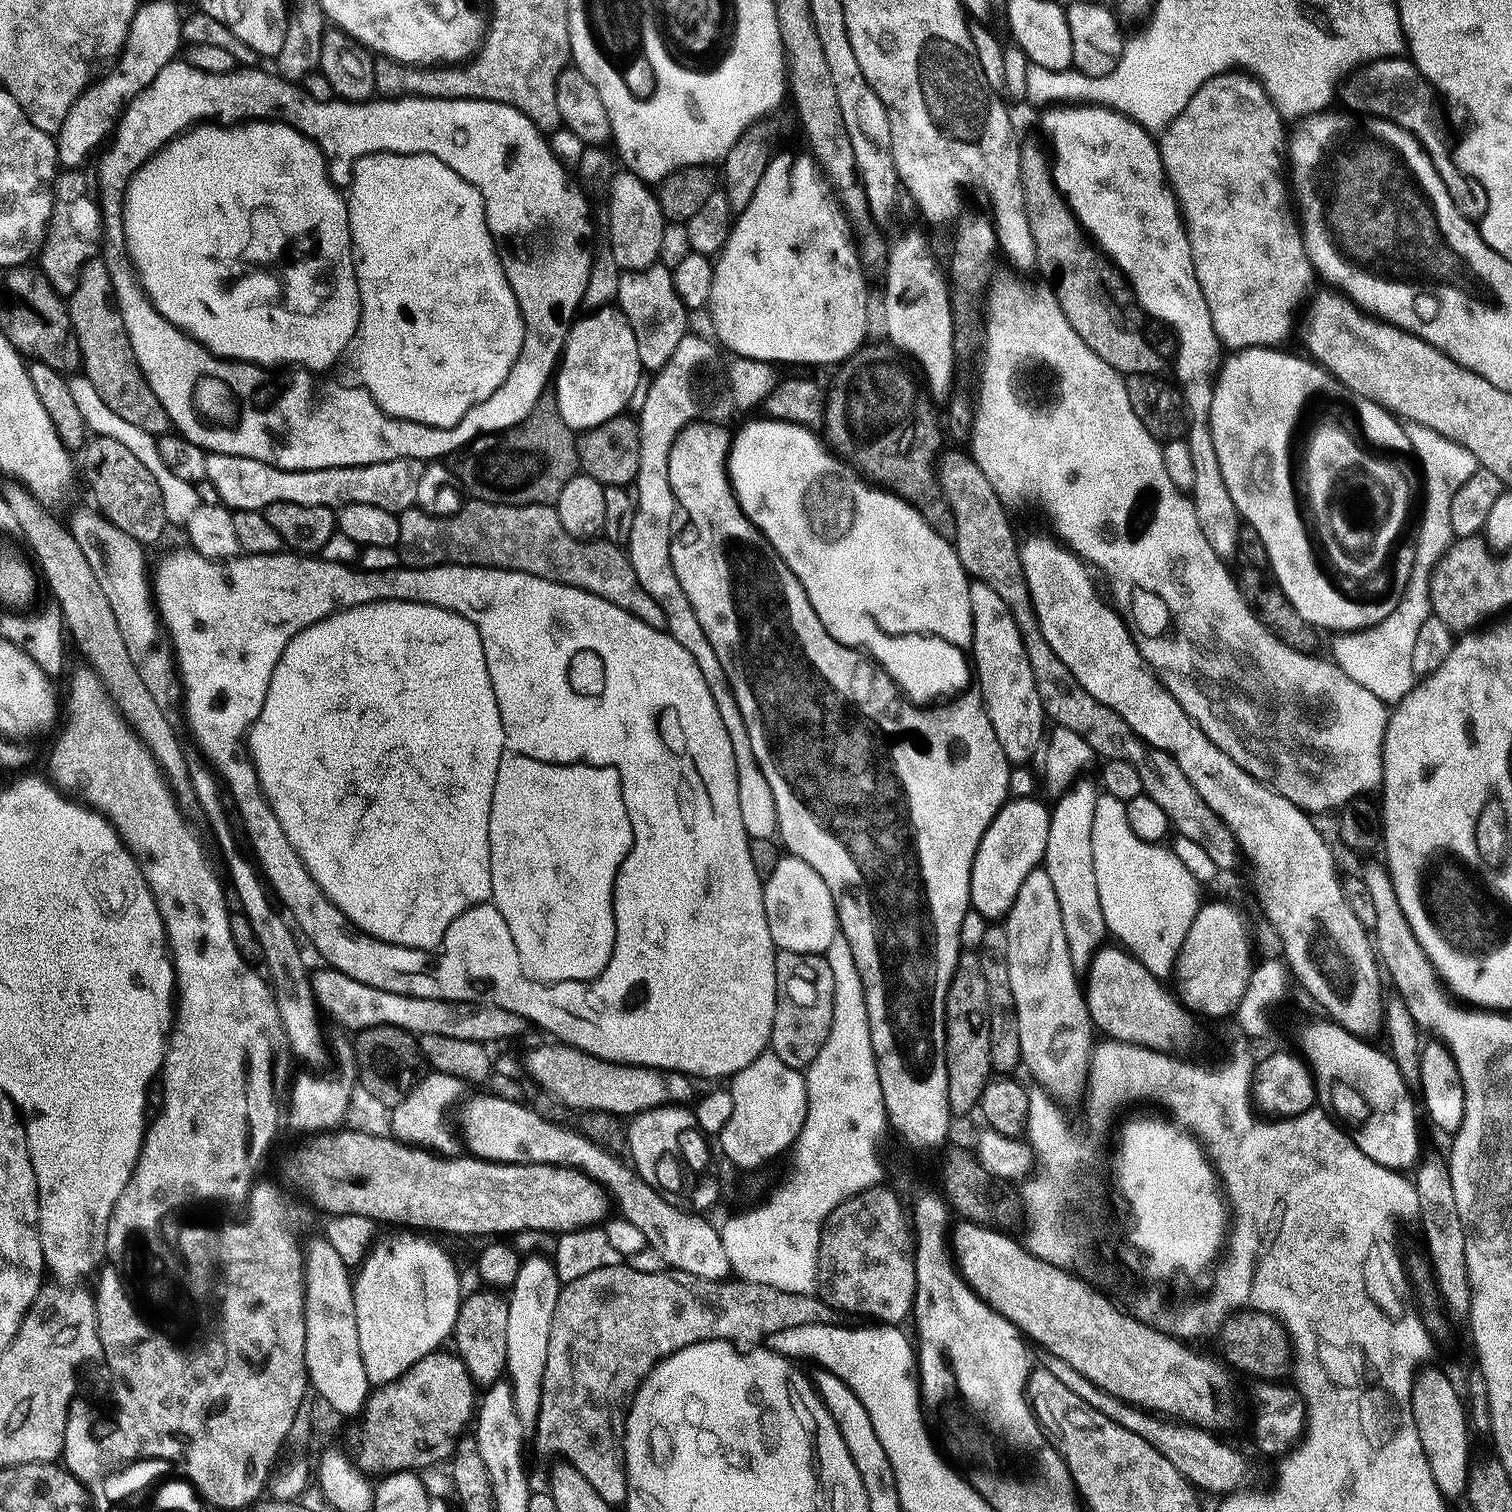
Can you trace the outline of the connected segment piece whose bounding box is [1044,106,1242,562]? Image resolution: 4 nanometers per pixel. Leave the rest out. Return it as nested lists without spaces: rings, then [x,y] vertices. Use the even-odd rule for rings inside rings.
[[[1052,106],[1045,112],[1048,113],[1044,116],[1044,132],[1052,140],[1056,154],[1053,169],[1056,188],[1080,221],[1080,227],[1124,271],[1125,278],[1132,283],[1132,292],[1141,310],[1161,320],[1176,335],[1176,344],[1180,349],[1176,352],[1175,383],[1182,393],[1182,408],[1186,413],[1186,441],[1193,455],[1196,477],[1190,499],[1197,508],[1198,526],[1202,526],[1206,542],[1214,546],[1214,554],[1218,554],[1221,560],[1231,561],[1231,556],[1240,548],[1242,517],[1238,506],[1234,506],[1230,498],[1230,490],[1226,490],[1226,478],[1222,478],[1222,466],[1218,462],[1218,450],[1214,450],[1212,437],[1212,403],[1216,378],[1222,367],[1222,345],[1196,273],[1192,239],[1188,236],[1180,202],[1168,182],[1168,172],[1164,168],[1157,137],[1147,132],[1141,124],[1135,124],[1131,118],[1111,108]]]

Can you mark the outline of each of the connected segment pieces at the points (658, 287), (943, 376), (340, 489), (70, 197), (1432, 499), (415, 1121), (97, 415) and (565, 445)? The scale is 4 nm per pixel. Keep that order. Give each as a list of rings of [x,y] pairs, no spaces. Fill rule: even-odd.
[[[657,266],[645,272],[625,272],[622,286],[618,286],[618,307],[630,322],[634,338],[638,338],[638,358],[645,373],[662,371],[666,362],[674,358],[674,350],[678,350],[678,346],[682,346],[690,334],[690,309],[682,302],[682,298],[678,298],[673,269]]]
[[[920,232],[906,233],[897,244],[891,245],[886,275],[888,290],[884,294],[884,324],[888,327],[887,343],[915,361],[928,385],[928,391],[932,393],[933,401],[951,401],[958,359],[958,316],[954,311],[949,277],[932,257],[931,242]]]
[[[211,453],[206,462],[207,481],[218,490],[221,505],[232,512],[263,512],[274,502],[294,502],[298,506],[322,506],[341,510],[351,504],[376,506],[399,514],[416,507],[418,482],[425,465],[419,460],[382,462],[361,468],[331,468],[313,472],[287,472],[254,458]]]
[[[75,175],[65,176],[68,177],[65,180],[63,177],[62,183],[55,189],[56,211],[52,214],[48,239],[44,241],[38,264],[46,279],[54,286],[56,293],[59,296],[71,298],[74,290],[78,290],[80,275],[86,265],[101,255],[102,244],[100,240],[99,242],[87,240],[84,237],[84,228],[92,228],[95,224],[97,227],[98,224],[98,204],[93,196],[93,185],[76,184],[75,178],[72,177]]]
[[[1408,424],[1407,430],[1416,457],[1420,459],[1422,480],[1424,476],[1428,483],[1428,505],[1424,508],[1424,521],[1420,524],[1420,537],[1416,540],[1416,556],[1425,560],[1429,566],[1435,566],[1454,543],[1450,526],[1450,505],[1454,502],[1454,494],[1458,494],[1458,490],[1466,486],[1470,478],[1474,478],[1481,466],[1474,454],[1470,454],[1470,450],[1458,446],[1453,440],[1448,440],[1434,430],[1423,428],[1421,424]]]
[[[435,1072],[427,1073],[416,1084],[415,1090],[391,1111],[393,1139],[415,1148],[423,1148],[424,1151],[435,1152],[436,1155],[448,1159],[459,1159],[463,1155],[464,1144],[457,1135],[455,1137],[450,1132],[446,1124],[446,1114],[449,1108],[467,1095],[466,1091],[468,1086],[460,1079]]]
[[[87,378],[76,379],[71,381],[72,389],[74,389],[74,399],[82,418],[86,418],[89,433],[93,437],[114,438],[114,442],[122,442],[122,446],[126,446],[126,450],[130,450],[130,454],[134,454],[134,458],[138,458],[138,462],[142,462],[142,466],[146,466],[146,470],[150,470],[150,474],[154,474],[154,478],[162,490],[162,502],[166,506],[166,518],[169,525],[187,525],[190,514],[199,512],[202,508],[197,485],[182,482],[182,478],[170,474],[166,462],[162,462],[162,454],[158,454],[157,437],[155,435],[151,436],[150,433],[143,432],[140,429],[143,427],[135,420],[118,418],[118,414],[114,414],[114,410],[110,410],[110,406],[106,406],[106,402],[102,402],[98,390],[94,390],[94,386]]]
[[[544,394],[521,424],[494,436],[482,436],[463,449],[455,457],[456,478],[472,500],[484,500],[487,504],[513,504],[519,508],[535,504],[554,506],[562,490],[566,490],[575,476],[581,475],[576,438],[577,433],[562,418],[555,395]]]

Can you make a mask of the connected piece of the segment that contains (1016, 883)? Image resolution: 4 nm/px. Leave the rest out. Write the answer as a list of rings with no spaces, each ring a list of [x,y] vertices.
[[[1012,798],[994,818],[990,830],[978,846],[972,871],[972,908],[988,922],[1000,922],[1008,915],[1018,898],[1018,890],[1026,886],[1026,878],[1045,863],[1047,838],[1050,836],[1052,813],[1040,798]]]

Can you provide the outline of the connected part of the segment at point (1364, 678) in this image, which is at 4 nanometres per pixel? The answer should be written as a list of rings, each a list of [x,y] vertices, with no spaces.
[[[1416,564],[1412,568],[1412,577],[1408,580],[1408,589],[1404,597],[1399,597],[1396,609],[1378,626],[1366,628],[1363,632],[1340,634],[1332,644],[1331,655],[1338,661],[1340,668],[1358,686],[1366,686],[1374,698],[1383,704],[1395,706],[1401,704],[1418,683],[1414,674],[1414,645],[1418,642],[1418,633],[1432,617],[1432,574],[1433,569]]]

